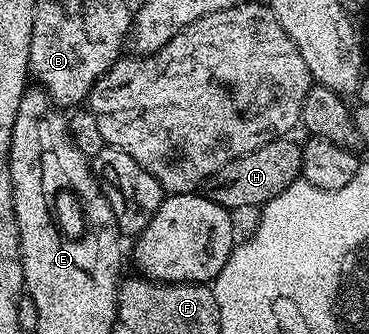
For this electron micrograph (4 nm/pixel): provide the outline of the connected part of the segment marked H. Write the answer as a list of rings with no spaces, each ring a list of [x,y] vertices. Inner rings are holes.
[[[282,137],[267,141],[267,145],[259,145],[251,153],[243,153],[243,157],[235,157],[227,161],[203,184],[203,193],[220,207],[236,209],[236,207],[260,208],[271,202],[283,189],[301,179],[301,149],[302,144],[296,143],[293,137]]]

